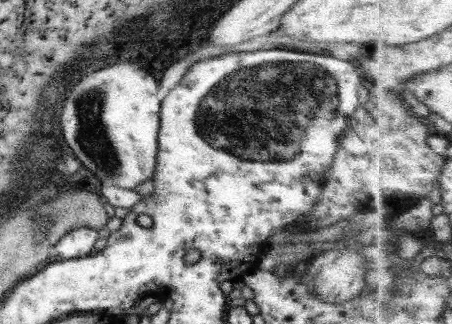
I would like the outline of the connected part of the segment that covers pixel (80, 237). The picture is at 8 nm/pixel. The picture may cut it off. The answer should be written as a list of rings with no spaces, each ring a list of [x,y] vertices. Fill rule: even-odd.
[[[76,228],[64,234],[54,245],[56,255],[63,260],[81,258],[89,255],[93,243],[97,240],[97,231],[90,228]]]

